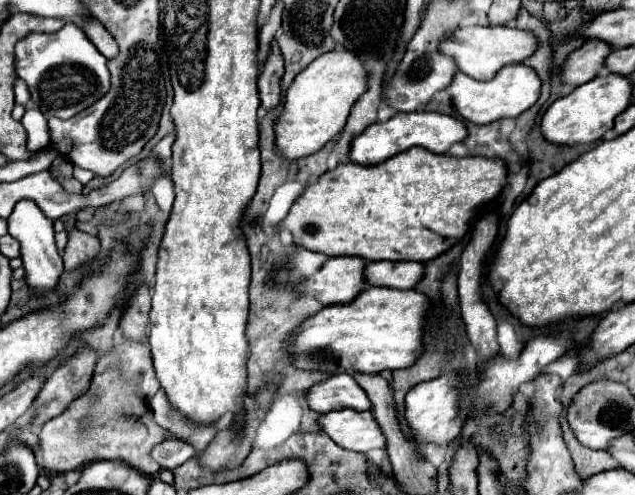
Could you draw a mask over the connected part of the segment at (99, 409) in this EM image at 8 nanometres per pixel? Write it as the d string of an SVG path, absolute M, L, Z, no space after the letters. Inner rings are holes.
M113 366L103 374L93 376L87 394L73 400L63 414L43 424L39 434L39 452L35 452L35 456L37 464L51 472L77 470L81 464L95 460L123 460L125 464L139 468L139 472L153 476L161 470L161 466L151 458L151 450L159 442L171 438L175 438L171 432L155 424L147 402L139 394L137 384L133 380L125 380L121 370ZM83 418L89 418L91 422L85 430L81 428Z

